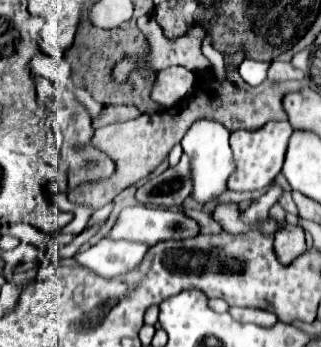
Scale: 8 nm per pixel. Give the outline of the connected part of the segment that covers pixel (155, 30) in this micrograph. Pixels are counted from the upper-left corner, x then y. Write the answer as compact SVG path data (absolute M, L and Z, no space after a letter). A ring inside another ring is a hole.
M152 16L138 18L138 28L150 42L150 58L148 58L148 68L160 71L170 66L186 66L188 70L200 74L200 72L210 72L210 62L200 50L204 30L202 28L192 28L190 34L182 36L180 40L168 40L162 34L160 24Z

